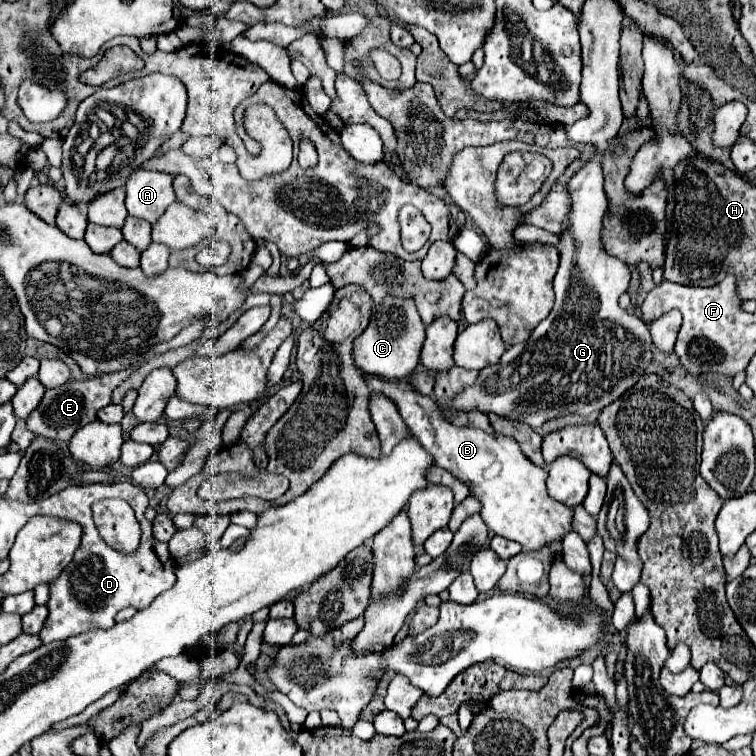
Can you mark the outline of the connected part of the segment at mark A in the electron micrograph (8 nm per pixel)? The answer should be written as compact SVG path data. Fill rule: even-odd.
M136 170L126 182L126 208L130 216L154 224L176 200L172 176L154 170Z

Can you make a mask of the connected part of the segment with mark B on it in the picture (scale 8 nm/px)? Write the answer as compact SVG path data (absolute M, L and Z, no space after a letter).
M400 408L400 412L410 432L418 436L422 448L434 456L434 464L454 474L470 488L470 494L480 500L480 516L492 534L522 544L522 550L538 550L552 540L562 540L564 534L570 532L572 510L548 496L544 484L546 470L526 460L516 440L498 432L488 434L472 426L456 428L442 416L442 412L416 414L416 410L410 408Z

